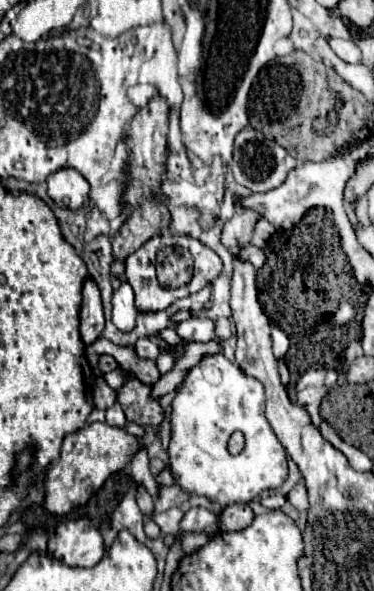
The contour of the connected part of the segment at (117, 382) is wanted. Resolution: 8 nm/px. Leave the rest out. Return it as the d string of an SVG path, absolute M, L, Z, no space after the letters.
M117 367L117 369L113 369L111 373L107 373L107 375L105 375L105 381L107 381L107 385L109 385L111 389L119 391L119 389L121 389L121 385L127 381L127 377L129 377L129 373L127 373L125 369Z

